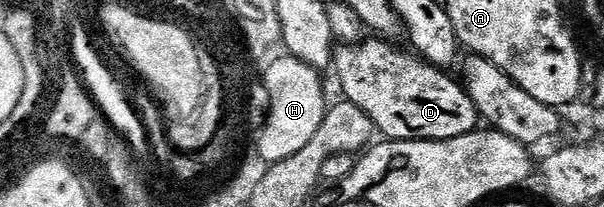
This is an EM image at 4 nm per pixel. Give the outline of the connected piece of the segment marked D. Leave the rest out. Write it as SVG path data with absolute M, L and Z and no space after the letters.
M366 37L360 43L339 46L332 69L338 73L345 102L364 109L375 128L390 141L455 139L475 130L480 116L465 86L443 68L433 67L406 51L381 37Z

